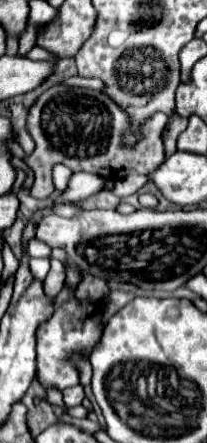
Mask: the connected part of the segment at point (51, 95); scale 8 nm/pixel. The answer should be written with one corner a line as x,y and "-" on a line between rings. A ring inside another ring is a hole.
55,85
47,89
27,113
27,131
35,141
35,151
25,159
25,163
33,169
35,181
31,187
31,195
43,199
51,195
53,181
51,181
51,165
63,163
71,171
89,171
99,173
105,179
119,179
127,173
147,175
149,171
157,169
163,159
167,157
165,145
161,139
163,127
169,117
159,111
159,115
151,115
147,123
143,123
143,135
135,143
135,147
123,145
125,131
131,129
131,119
123,107
119,107
109,95
95,89
83,87
69,87
69,85

